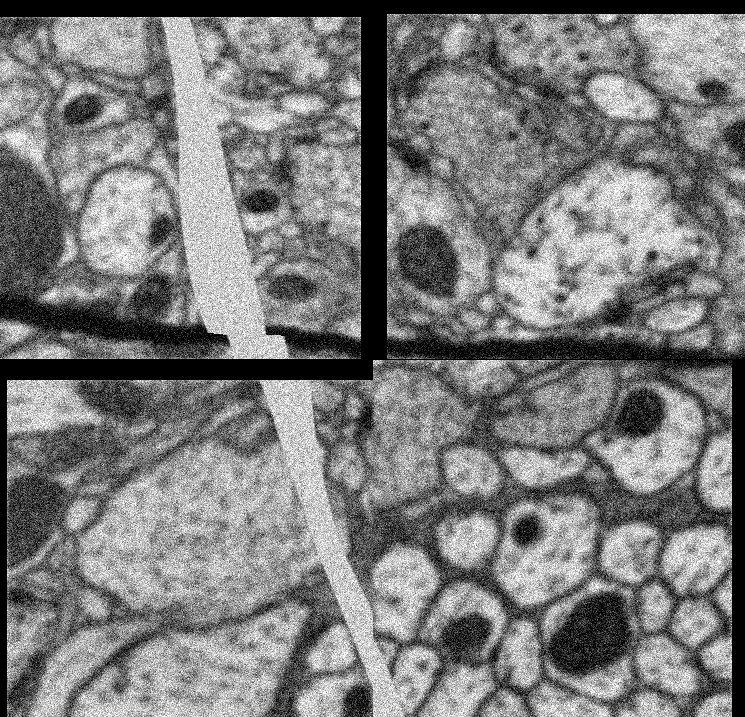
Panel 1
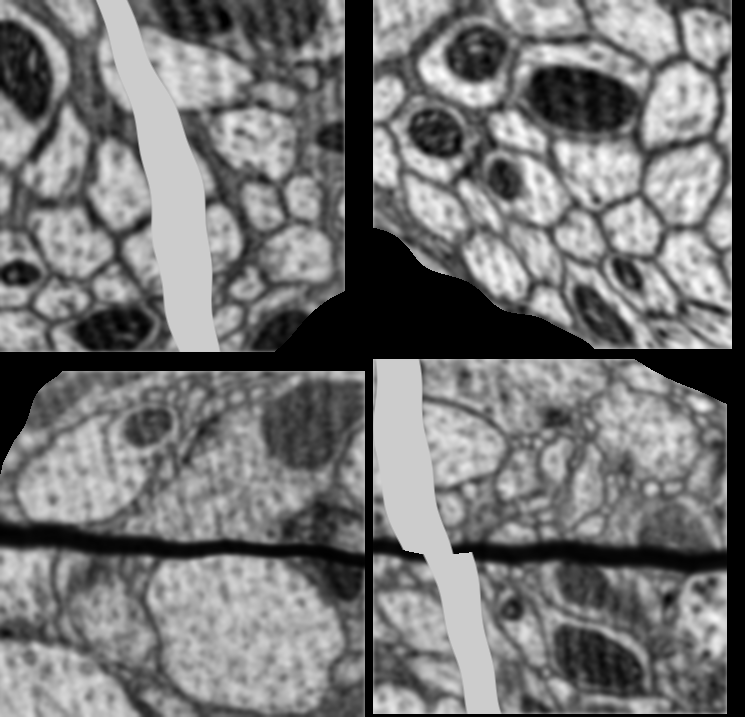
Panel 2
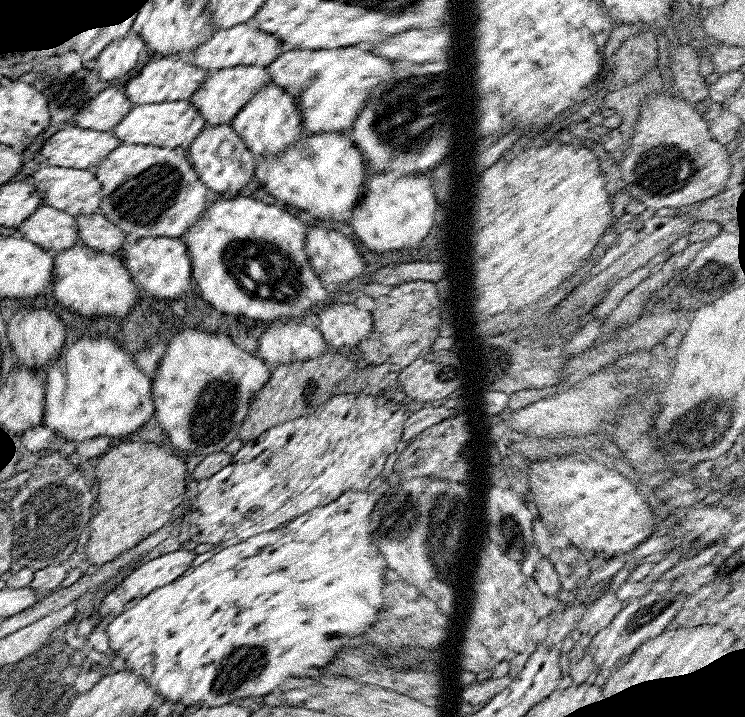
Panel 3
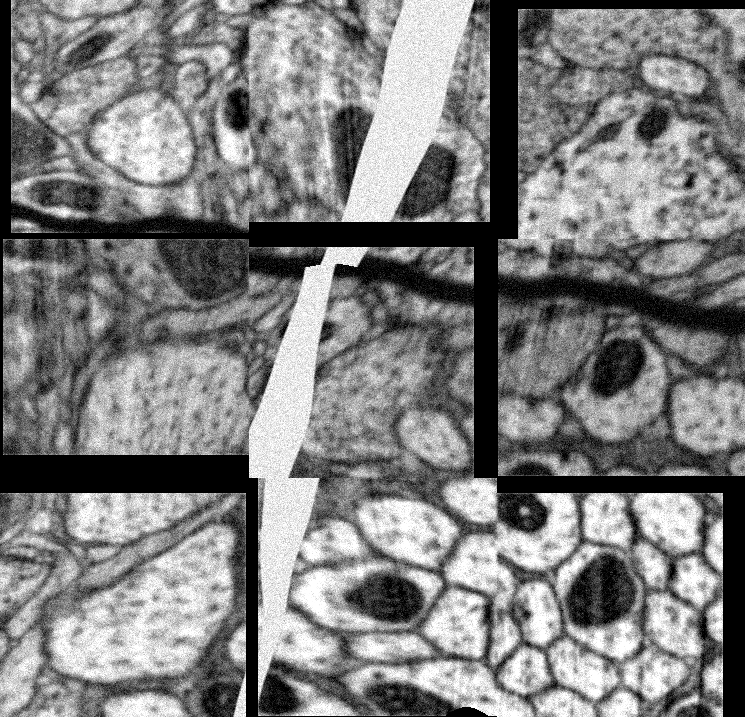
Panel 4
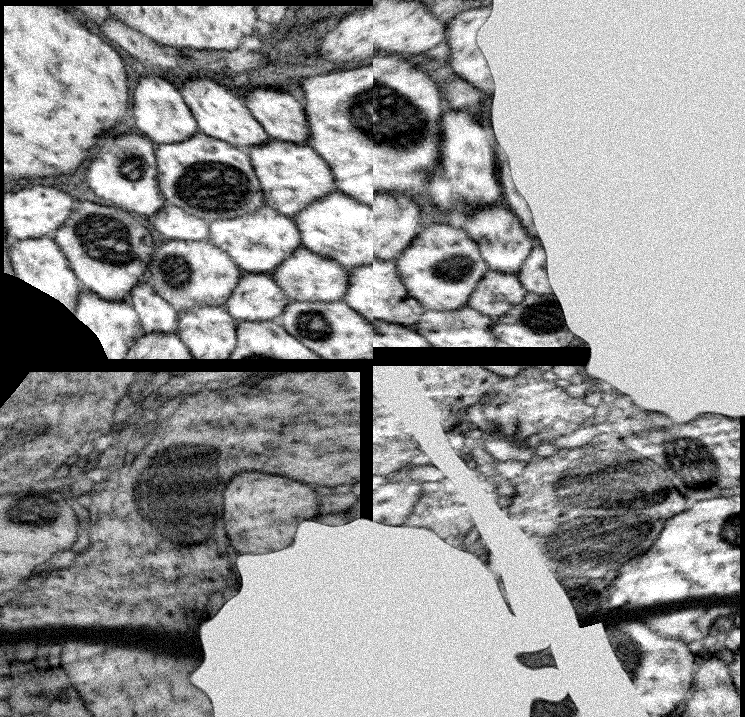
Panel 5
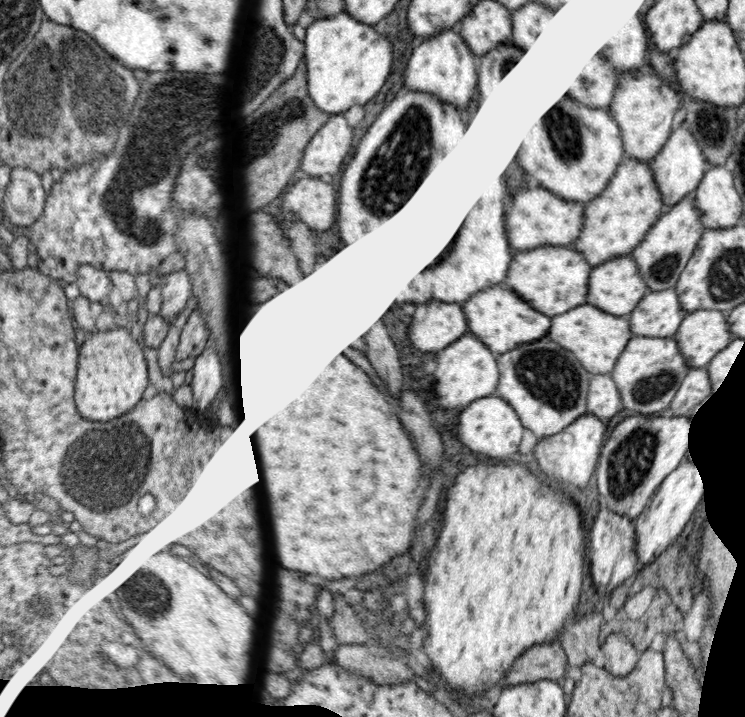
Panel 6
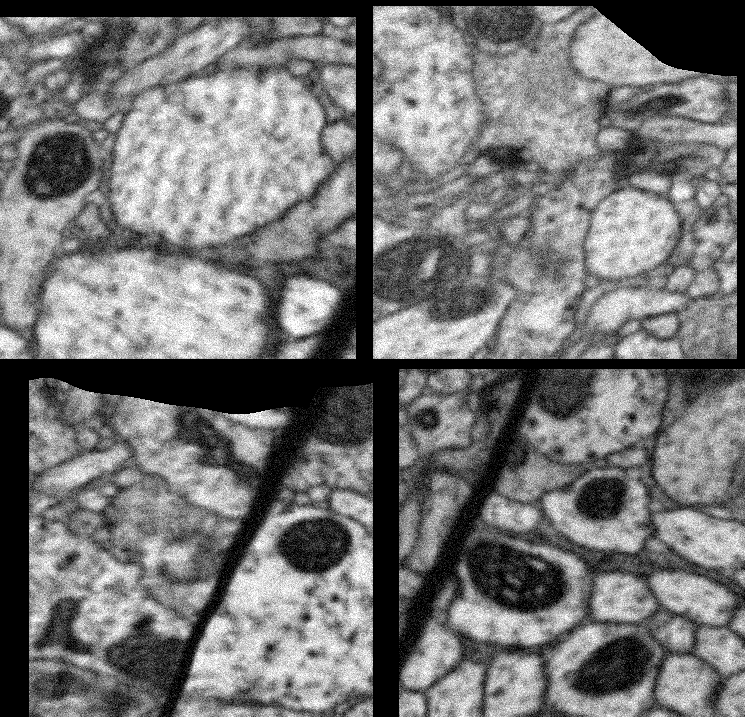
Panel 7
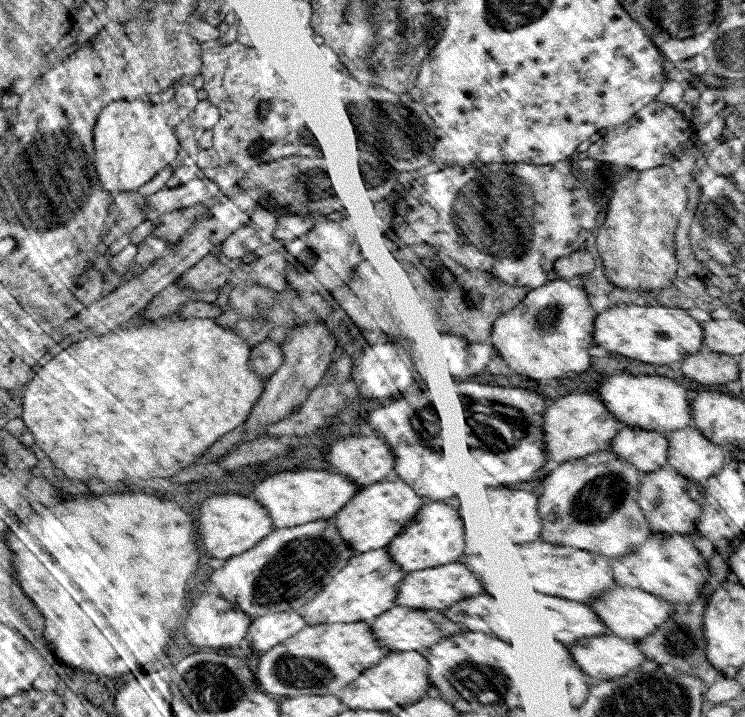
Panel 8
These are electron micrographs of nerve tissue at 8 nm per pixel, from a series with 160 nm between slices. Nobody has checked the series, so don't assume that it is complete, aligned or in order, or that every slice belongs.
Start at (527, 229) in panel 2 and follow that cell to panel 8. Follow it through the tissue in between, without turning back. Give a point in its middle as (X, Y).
(400, 679)

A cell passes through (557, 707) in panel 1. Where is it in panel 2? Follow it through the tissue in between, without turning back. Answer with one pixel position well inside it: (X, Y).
(692, 267)

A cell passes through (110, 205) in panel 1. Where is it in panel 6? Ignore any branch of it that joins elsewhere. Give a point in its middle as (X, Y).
(111, 376)

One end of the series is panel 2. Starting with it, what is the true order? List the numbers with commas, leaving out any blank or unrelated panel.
2, 5, 6, 8, 7, 3, 4, 1

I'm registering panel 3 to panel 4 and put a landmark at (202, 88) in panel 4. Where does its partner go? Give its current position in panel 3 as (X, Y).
(559, 556)

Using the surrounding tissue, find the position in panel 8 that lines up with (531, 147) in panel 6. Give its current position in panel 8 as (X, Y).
(558, 477)

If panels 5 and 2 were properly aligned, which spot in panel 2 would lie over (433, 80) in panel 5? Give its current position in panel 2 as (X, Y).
(75, 86)

